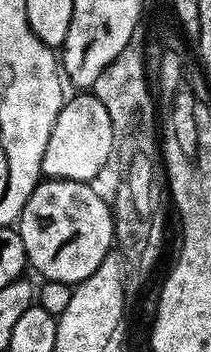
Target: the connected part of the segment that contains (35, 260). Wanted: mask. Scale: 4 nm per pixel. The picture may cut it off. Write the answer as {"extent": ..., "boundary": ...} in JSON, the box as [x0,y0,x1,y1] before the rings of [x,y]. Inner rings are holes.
{"extent":[16,178,115,286],"boundary":[[[49,178],[43,179],[38,185],[32,190],[32,194],[28,198],[28,202],[24,206],[21,216],[16,221],[16,227],[20,238],[24,242],[24,250],[26,251],[26,258],[31,269],[35,268],[36,271],[42,275],[42,278],[46,280],[55,280],[61,284],[69,284],[71,286],[80,283],[84,278],[88,278],[88,274],[92,274],[96,271],[96,266],[100,266],[100,262],[104,262],[104,258],[109,254],[110,251],[115,247],[114,242],[114,213],[111,205],[106,204],[102,201],[100,193],[94,189],[89,183],[81,180],[51,180]]]}

